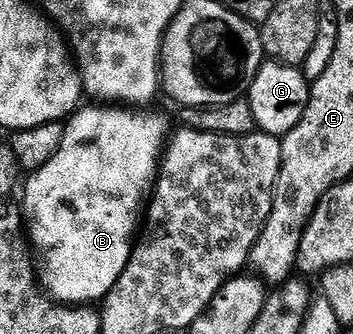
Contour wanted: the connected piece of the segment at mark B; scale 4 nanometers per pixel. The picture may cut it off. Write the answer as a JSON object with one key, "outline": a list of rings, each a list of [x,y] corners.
{"outline":[[[113,105],[91,106],[95,107],[85,108],[86,106],[84,106],[66,120],[61,149],[57,149],[57,157],[53,157],[53,161],[49,161],[49,165],[45,165],[40,171],[28,174],[26,176],[27,188],[23,191],[21,214],[25,220],[25,234],[32,248],[37,252],[37,279],[42,290],[59,305],[91,305],[96,301],[102,301],[106,299],[113,289],[113,285],[121,277],[131,256],[133,244],[136,242],[137,232],[141,227],[141,216],[144,214],[145,204],[152,194],[153,184],[159,173],[161,156],[165,150],[165,140],[169,135],[166,121],[159,117],[141,115],[133,112],[136,110],[122,109]]]}

